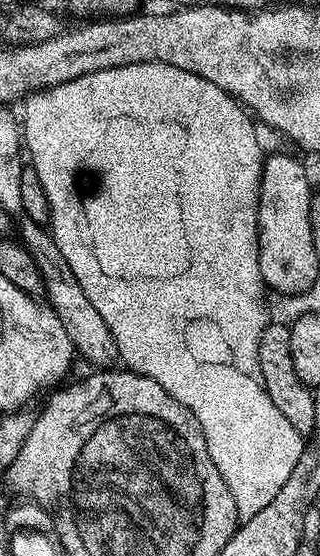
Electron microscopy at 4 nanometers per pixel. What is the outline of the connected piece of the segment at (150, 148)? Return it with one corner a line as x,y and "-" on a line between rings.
137,63
88,73
84,77
76,77
76,81
35,91
25,100
24,106
24,147
28,152
29,166
33,167
36,177
40,177
44,193
48,193
49,230
60,253
64,253
64,261
68,261
68,269
76,273
80,289
84,289
96,313
100,313
108,329
112,329
119,360
129,370
152,377
164,393
176,397
180,405
189,407
204,433
208,453
236,501
239,520
256,517
256,513
260,513
260,509
264,509
264,505
280,493
288,477
292,477
292,469
296,469
304,450
304,437
292,429
288,417
272,405
272,397
268,397
260,373
260,337
268,316
266,303
262,300
264,284
258,260
258,198
264,150
258,140
259,128
255,120
237,99
212,85
212,81
196,77
196,73
188,73
188,69
176,69
176,65
163,63

